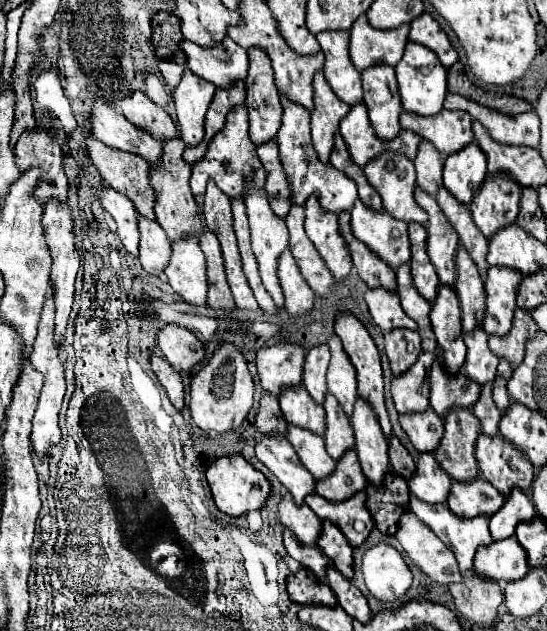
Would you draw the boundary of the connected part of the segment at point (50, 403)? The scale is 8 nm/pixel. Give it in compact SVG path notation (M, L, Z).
M53 287L47 293L45 305L43 305L43 313L41 313L41 321L37 327L37 337L33 343L33 353L31 353L31 365L33 369L37 369L43 375L43 387L39 393L39 401L37 401L37 409L35 409L35 417L33 417L33 431L31 431L31 447L37 455L45 455L47 449L55 443L59 443L61 439L61 431L57 425L57 415L61 409L61 401L65 395L65 361L61 357L61 351L57 349L57 341L55 341L55 313L53 313Z

